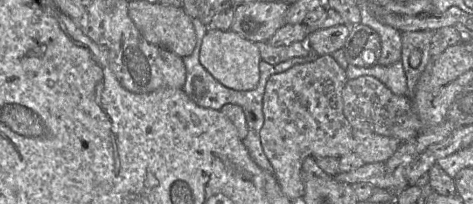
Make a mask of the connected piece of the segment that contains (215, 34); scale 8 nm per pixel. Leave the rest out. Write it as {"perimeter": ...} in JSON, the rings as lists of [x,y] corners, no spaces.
{"perimeter":[[[209,28],[202,41],[199,60],[215,80],[229,89],[248,91],[254,89],[259,82],[259,62],[262,59],[257,44],[232,30]]]}

